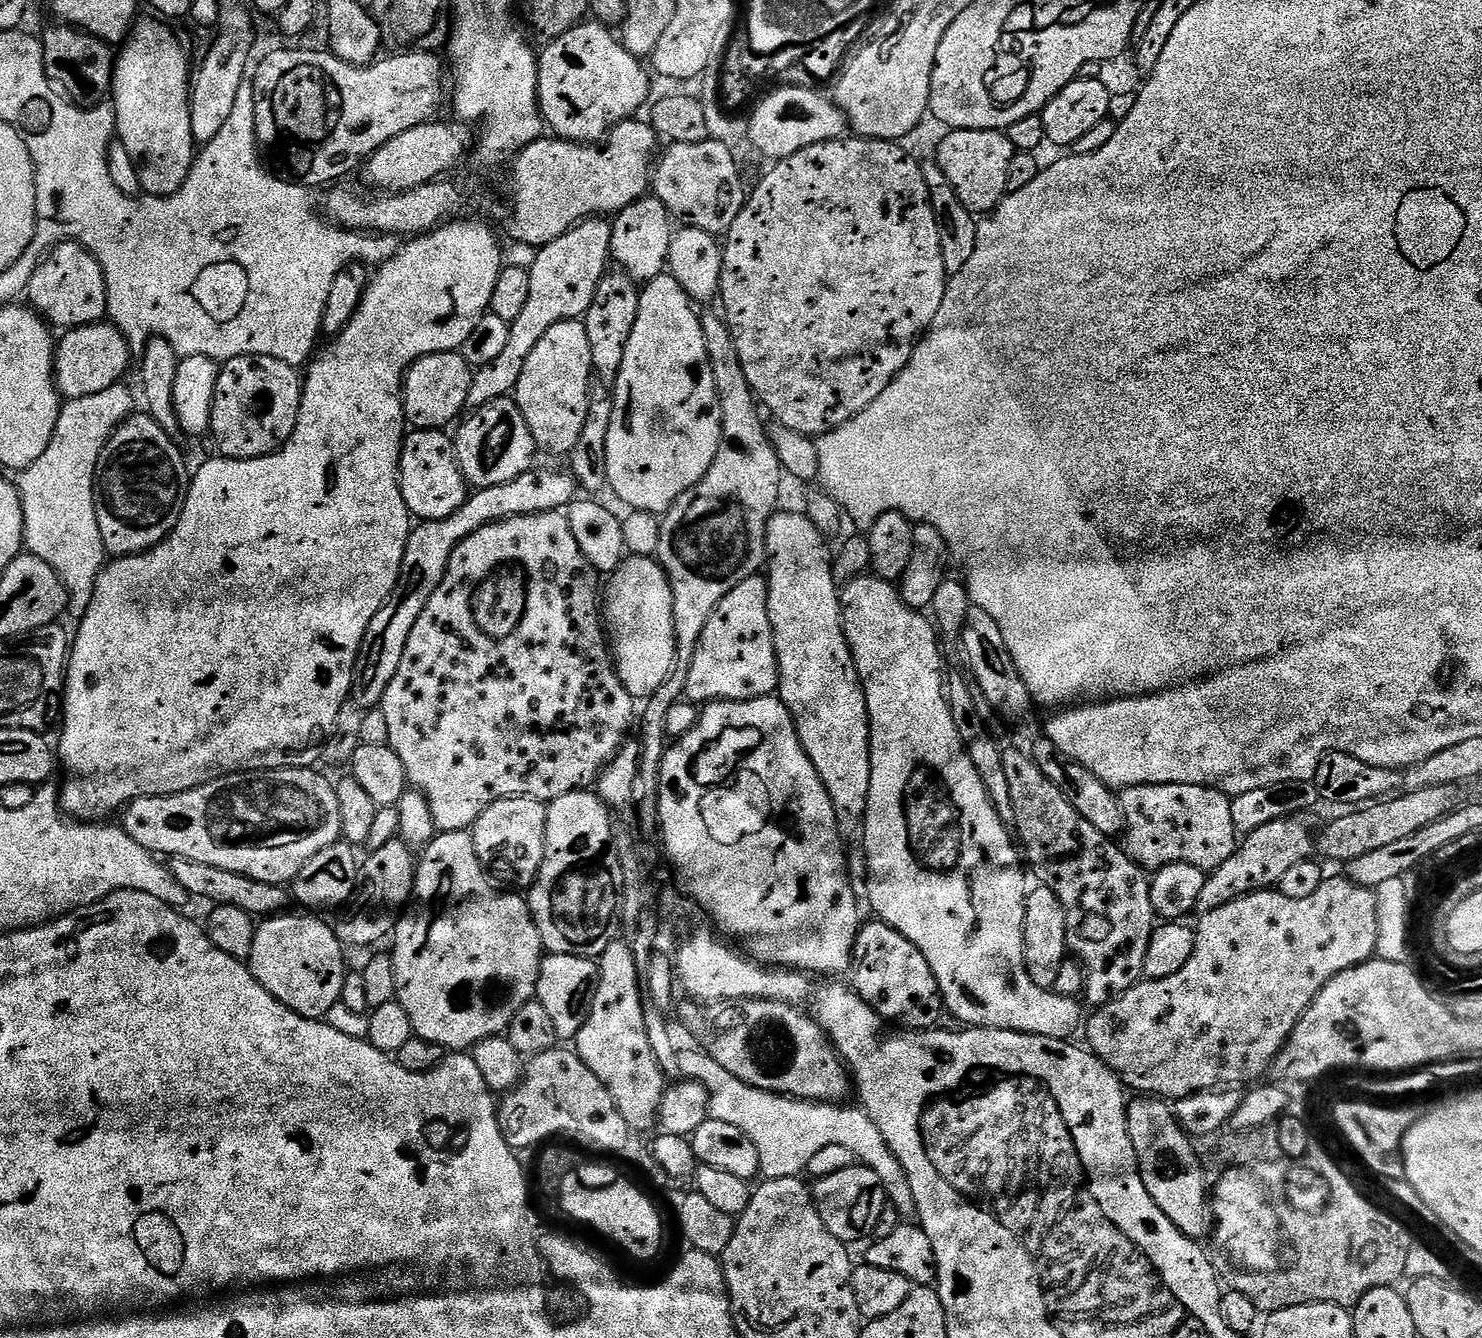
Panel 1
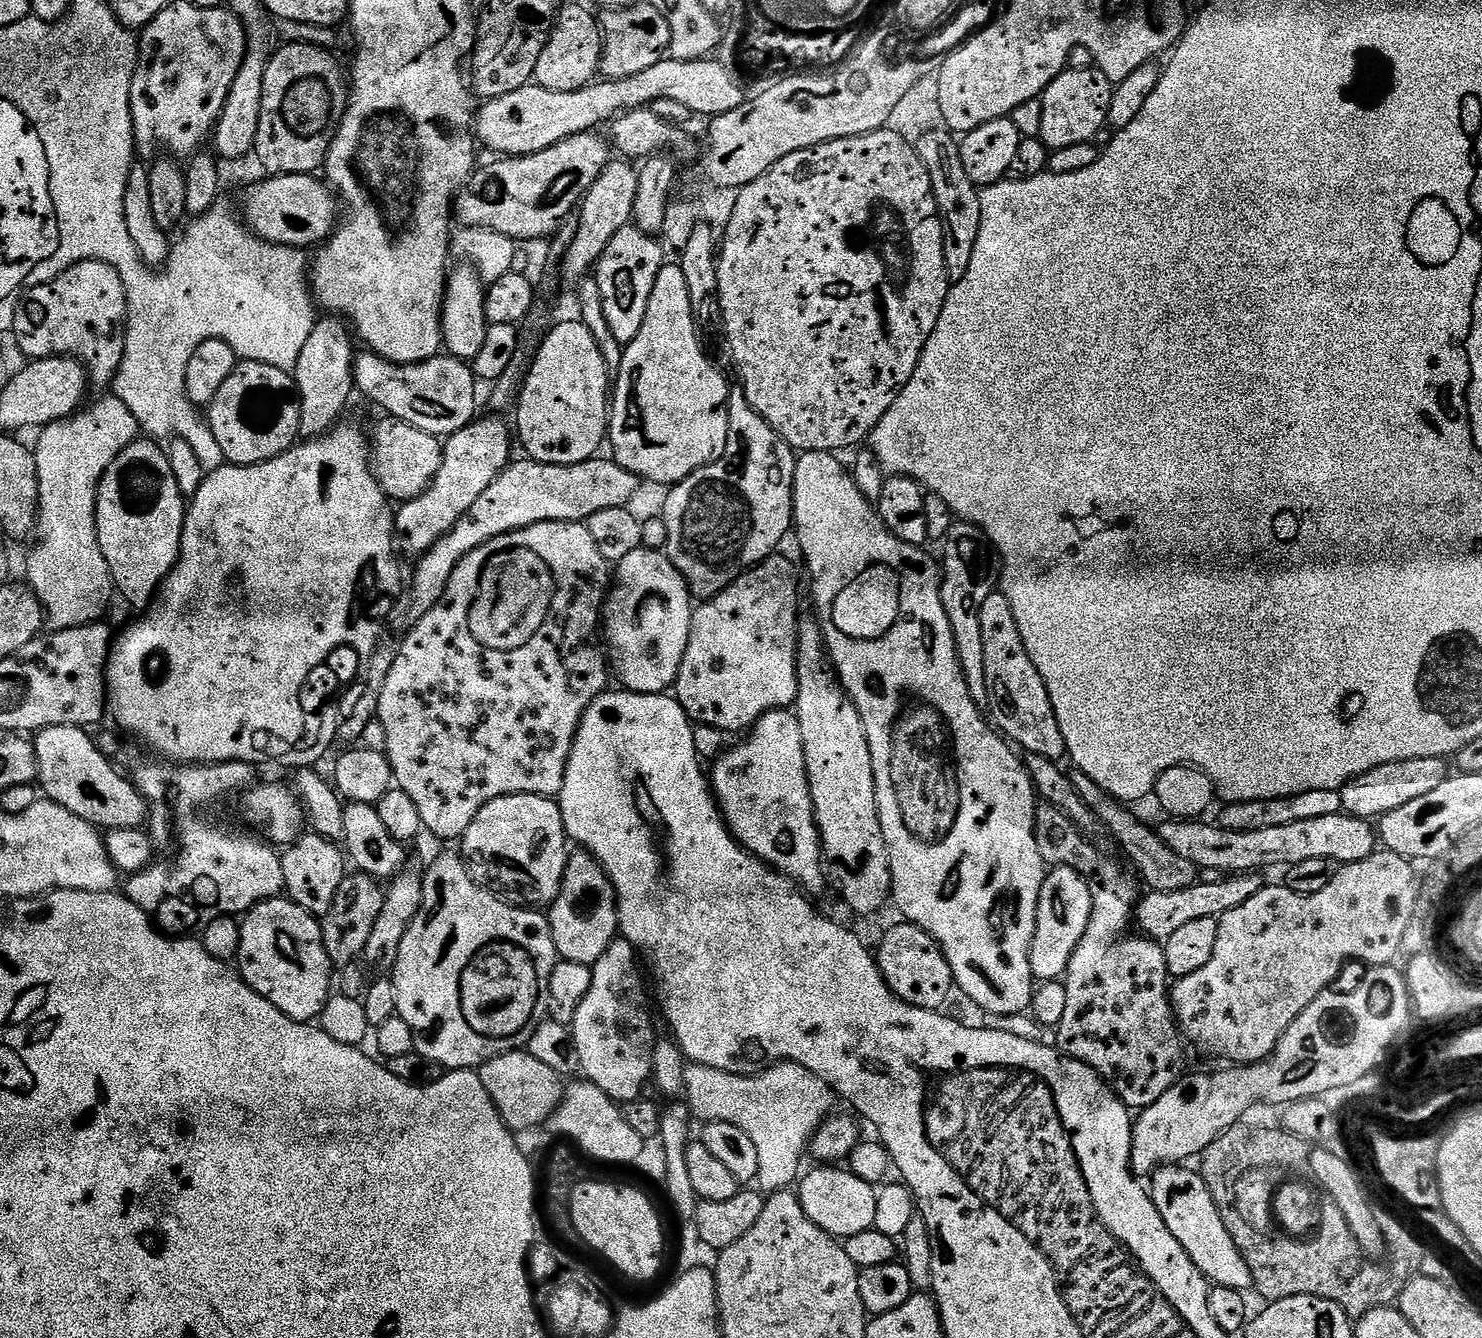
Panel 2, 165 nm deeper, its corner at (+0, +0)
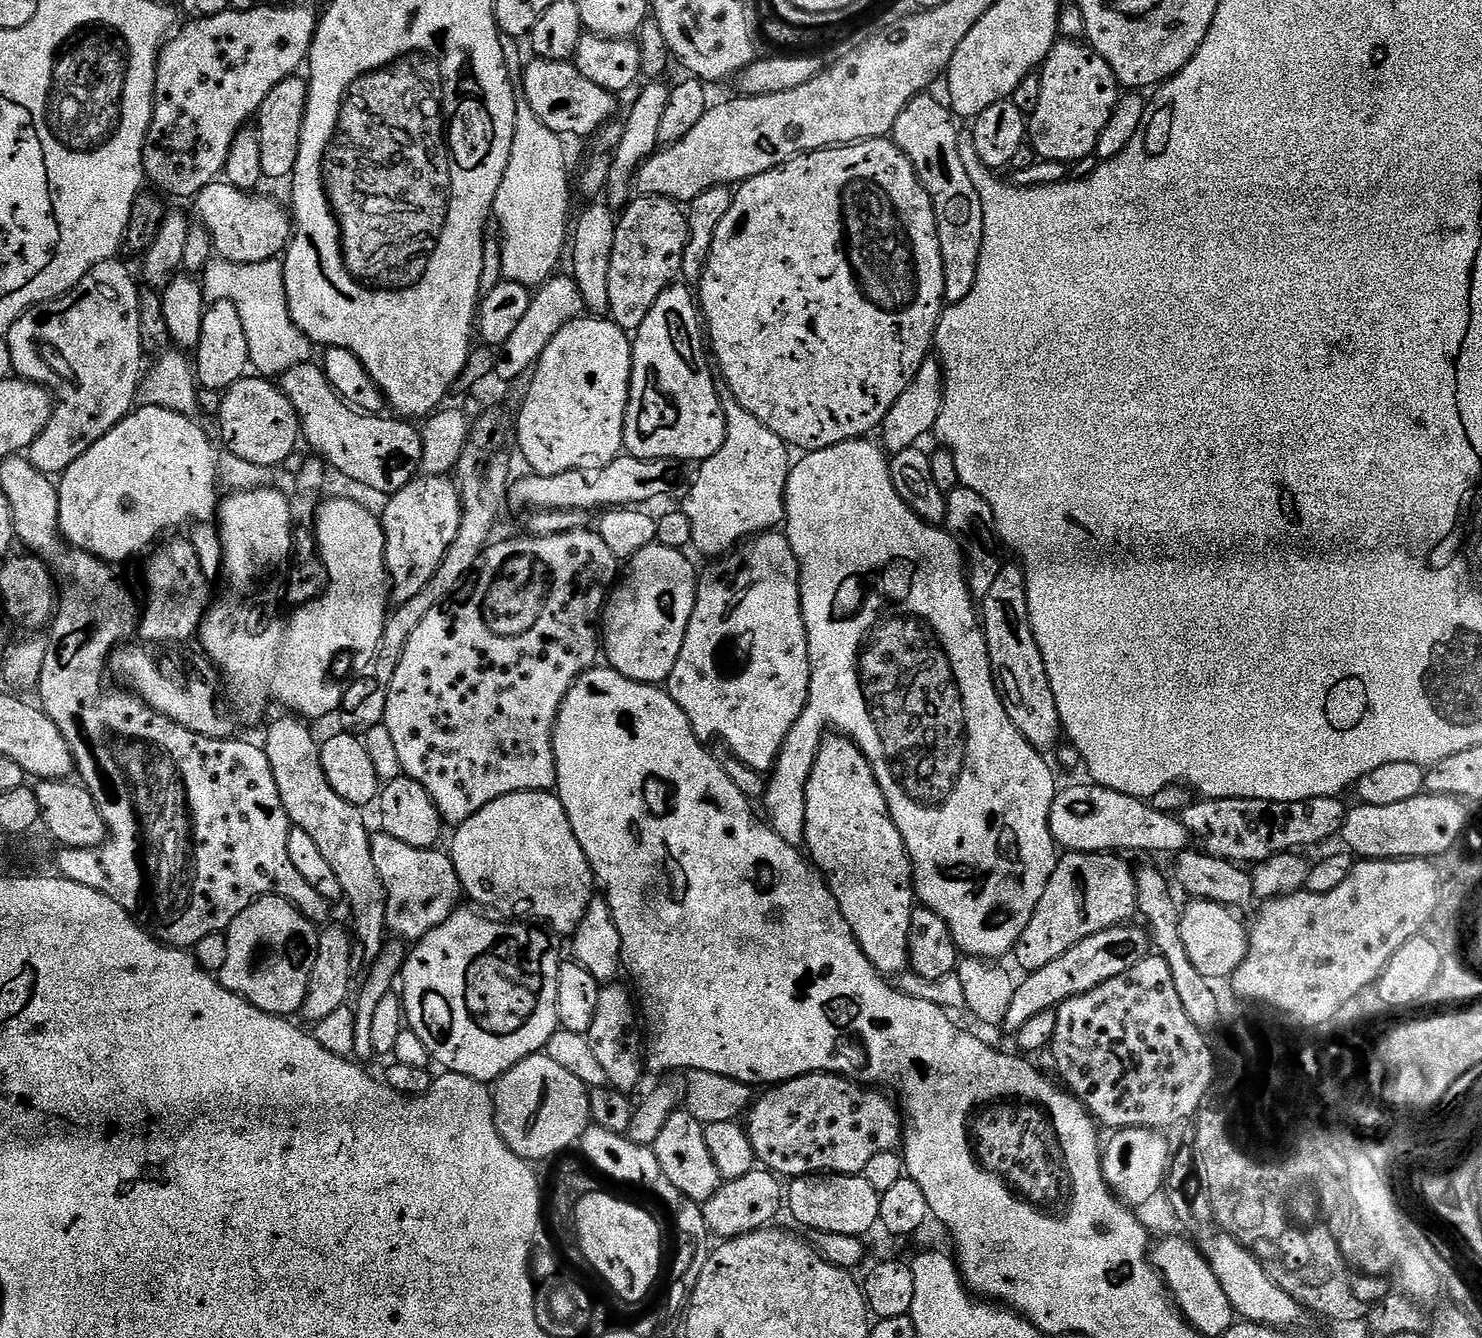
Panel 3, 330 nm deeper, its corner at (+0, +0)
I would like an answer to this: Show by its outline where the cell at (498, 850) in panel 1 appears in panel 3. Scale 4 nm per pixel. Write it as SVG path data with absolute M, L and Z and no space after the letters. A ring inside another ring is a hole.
M551 791L506 794L502 798L490 802L482 810L478 810L478 814L470 817L465 824L459 825L455 832L456 837L452 840L452 848L450 847L452 865L460 879L461 889L466 893L467 899L469 896L473 900L473 902L471 901L473 905L488 903L496 911L493 913L499 914L501 917L511 918L516 922L539 922L541 925L551 929L553 933L559 934L561 932L564 938L571 937L572 933L576 931L576 928L582 922L582 918L588 909L588 903L594 899L594 892L592 892L592 888L594 889L594 877L592 867L582 850L582 846L578 846L578 838L574 838L574 830L570 826L570 818L562 806L559 795L553 794Z

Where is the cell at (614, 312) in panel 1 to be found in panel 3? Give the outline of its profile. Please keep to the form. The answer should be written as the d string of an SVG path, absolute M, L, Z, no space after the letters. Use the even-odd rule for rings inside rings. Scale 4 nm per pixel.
M637 195L619 213L616 233L614 234L614 254L610 254L610 306L608 316L623 332L635 334L646 322L646 314L650 314L650 306L658 302L658 294L662 294L671 284L677 283L681 275L680 267L684 261L684 251L688 241L688 217L685 209L677 201L665 196Z

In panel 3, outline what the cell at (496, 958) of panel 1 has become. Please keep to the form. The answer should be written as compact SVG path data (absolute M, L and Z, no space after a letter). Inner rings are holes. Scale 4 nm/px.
M457 907L456 911L449 914L444 924L430 930L430 934L426 934L421 940L411 945L398 977L398 995L404 1002L404 1018L407 1027L414 1034L418 1034L418 1038L422 1038L422 1046L426 1046L429 1057L435 1063L437 1060L441 1064L441 1069L457 1072L466 1078L474 1078L481 1082L495 1082L518 1062L522 1062L528 1056L543 1053L548 1047L550 1038L558 1031L560 1022L558 1018L558 970L562 963L562 955L560 956L555 942L552 941L553 933L543 927L533 926L528 922L505 922L500 918L487 920L486 917L471 912L471 910L476 911L471 907L468 907L469 909L464 907Z

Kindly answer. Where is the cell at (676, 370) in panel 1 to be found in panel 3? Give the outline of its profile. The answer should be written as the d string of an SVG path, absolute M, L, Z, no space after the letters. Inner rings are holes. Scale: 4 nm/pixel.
M677 282L658 294L658 302L650 306L646 322L642 322L632 340L632 377L624 423L624 452L634 458L703 462L717 452L726 438L726 422L720 405L718 380L706 351L702 316L698 311L693 289L691 292L687 287L691 288L687 283Z

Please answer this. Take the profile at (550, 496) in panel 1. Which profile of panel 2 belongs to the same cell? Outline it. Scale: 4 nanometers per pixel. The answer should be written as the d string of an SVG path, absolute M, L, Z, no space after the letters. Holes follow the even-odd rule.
M531 458L517 459L503 468L482 490L482 495L474 501L474 506L462 514L462 518L446 533L439 536L426 550L423 556L415 561L416 569L412 572L412 581L399 593L400 601L392 612L392 628L399 634L406 634L431 610L442 598L450 582L450 574L478 546L498 538L502 534L517 532L532 524L542 522L586 522L590 514L598 510L623 508L631 505L636 491L642 487L640 477L617 464L615 459L600 460L593 458L577 464L543 464Z

